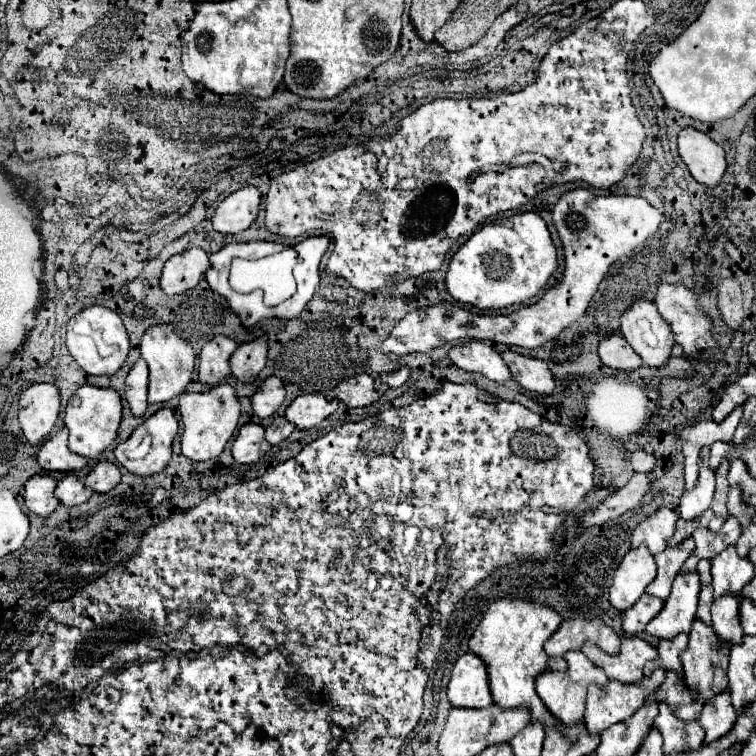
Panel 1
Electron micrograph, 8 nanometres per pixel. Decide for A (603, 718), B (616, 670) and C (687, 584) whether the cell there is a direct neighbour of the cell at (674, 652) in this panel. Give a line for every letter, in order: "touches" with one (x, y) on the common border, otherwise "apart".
A: touches (661, 670)
B: touches (650, 660)
C: touches (675, 637)

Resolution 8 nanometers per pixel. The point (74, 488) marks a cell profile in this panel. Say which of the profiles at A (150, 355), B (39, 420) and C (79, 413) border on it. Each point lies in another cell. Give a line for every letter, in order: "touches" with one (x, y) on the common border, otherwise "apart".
A: apart
B: apart
C: apart

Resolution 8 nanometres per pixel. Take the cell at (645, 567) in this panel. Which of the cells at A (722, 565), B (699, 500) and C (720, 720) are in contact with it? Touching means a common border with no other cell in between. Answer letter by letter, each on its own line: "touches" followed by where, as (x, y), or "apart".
A: apart
B: apart
C: apart

